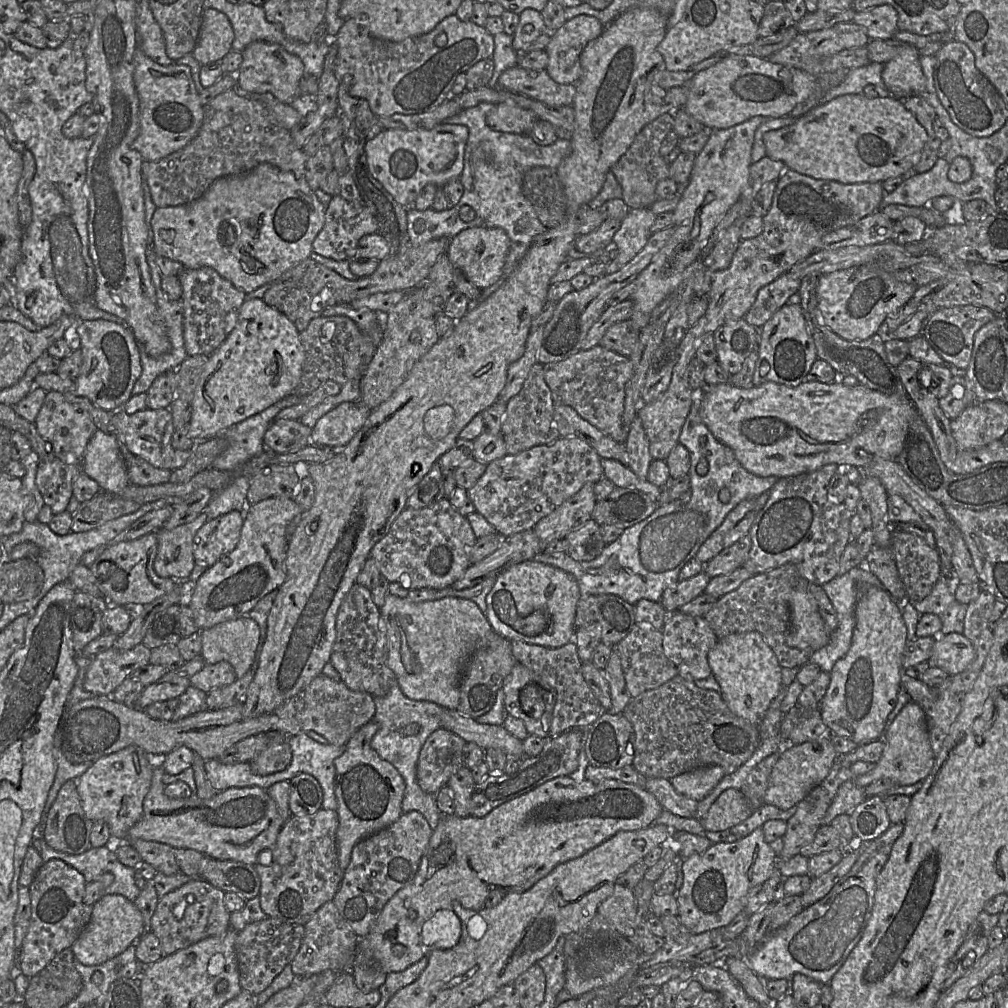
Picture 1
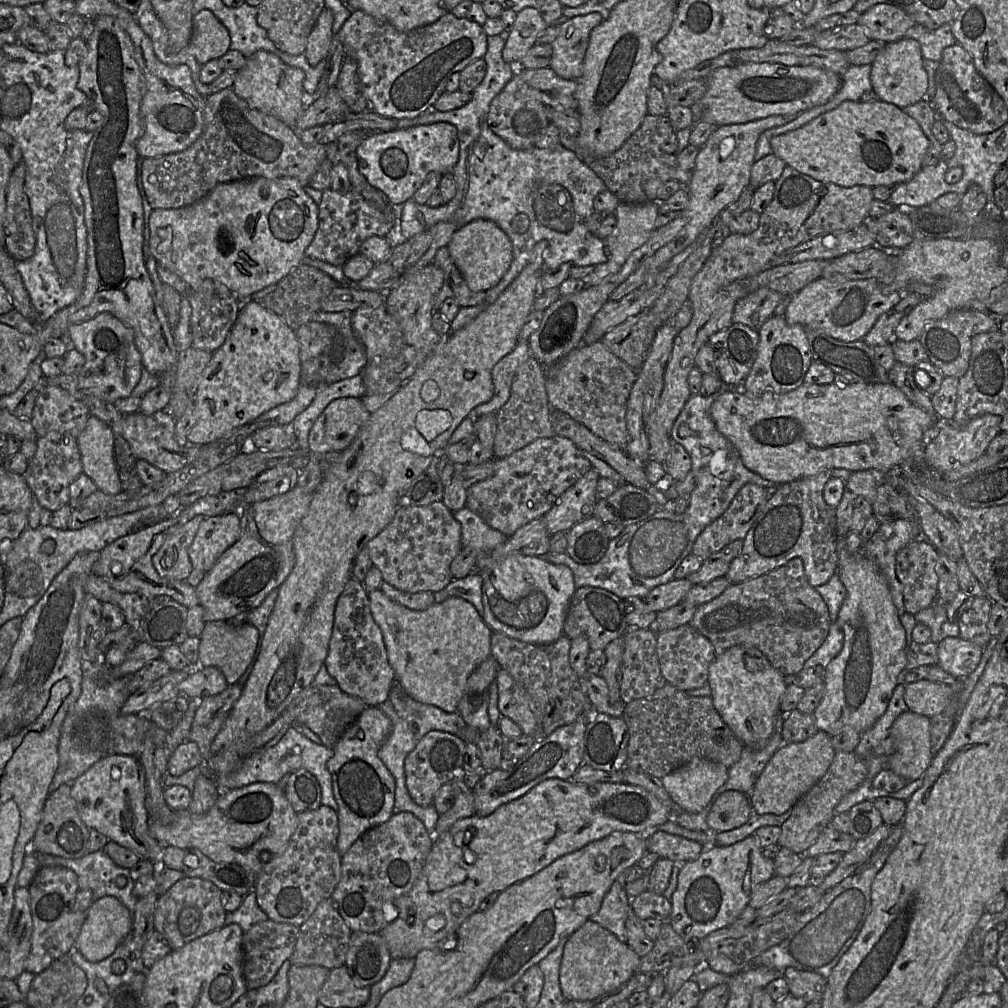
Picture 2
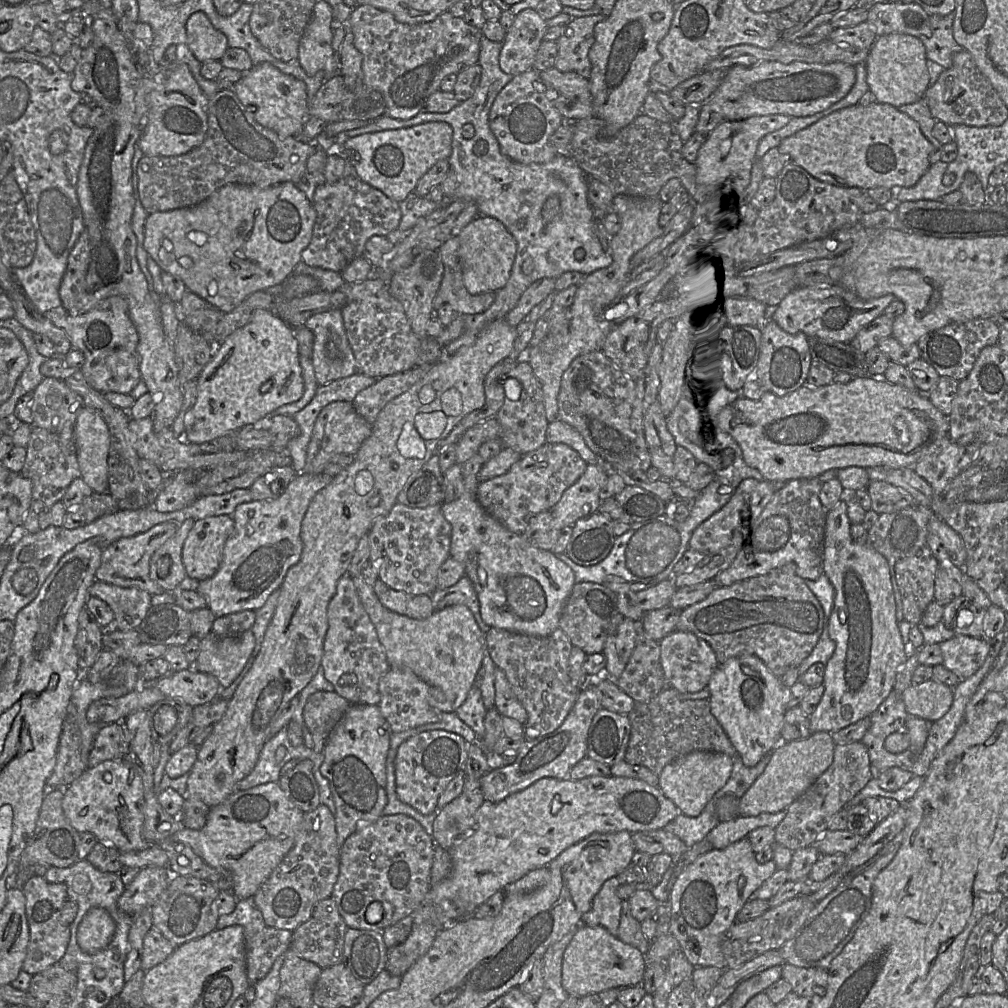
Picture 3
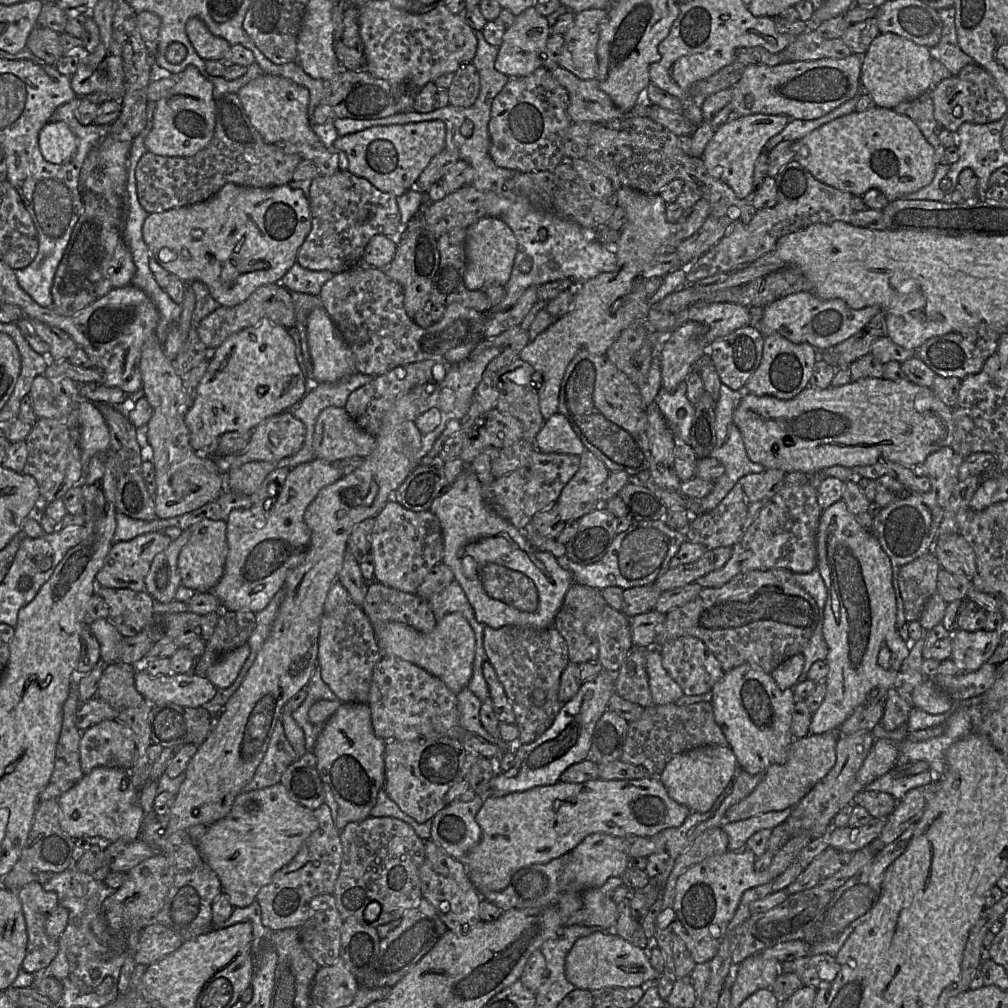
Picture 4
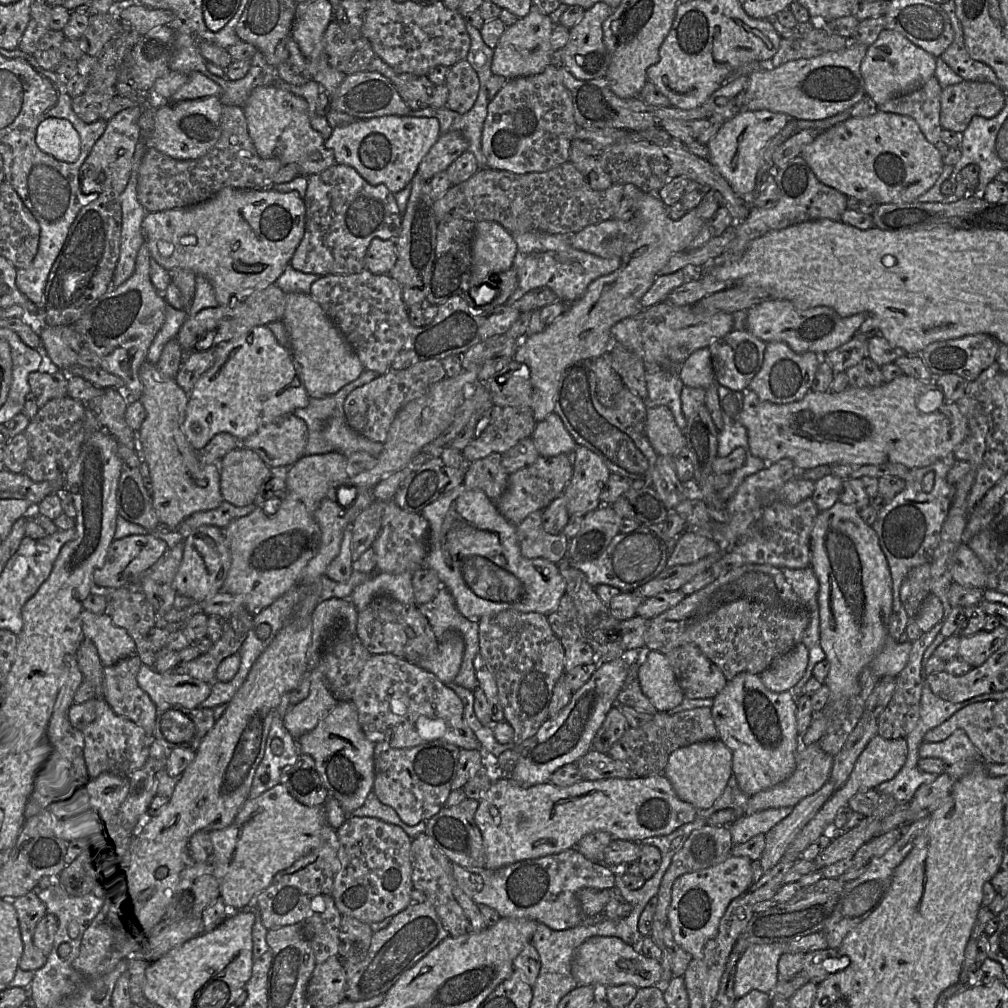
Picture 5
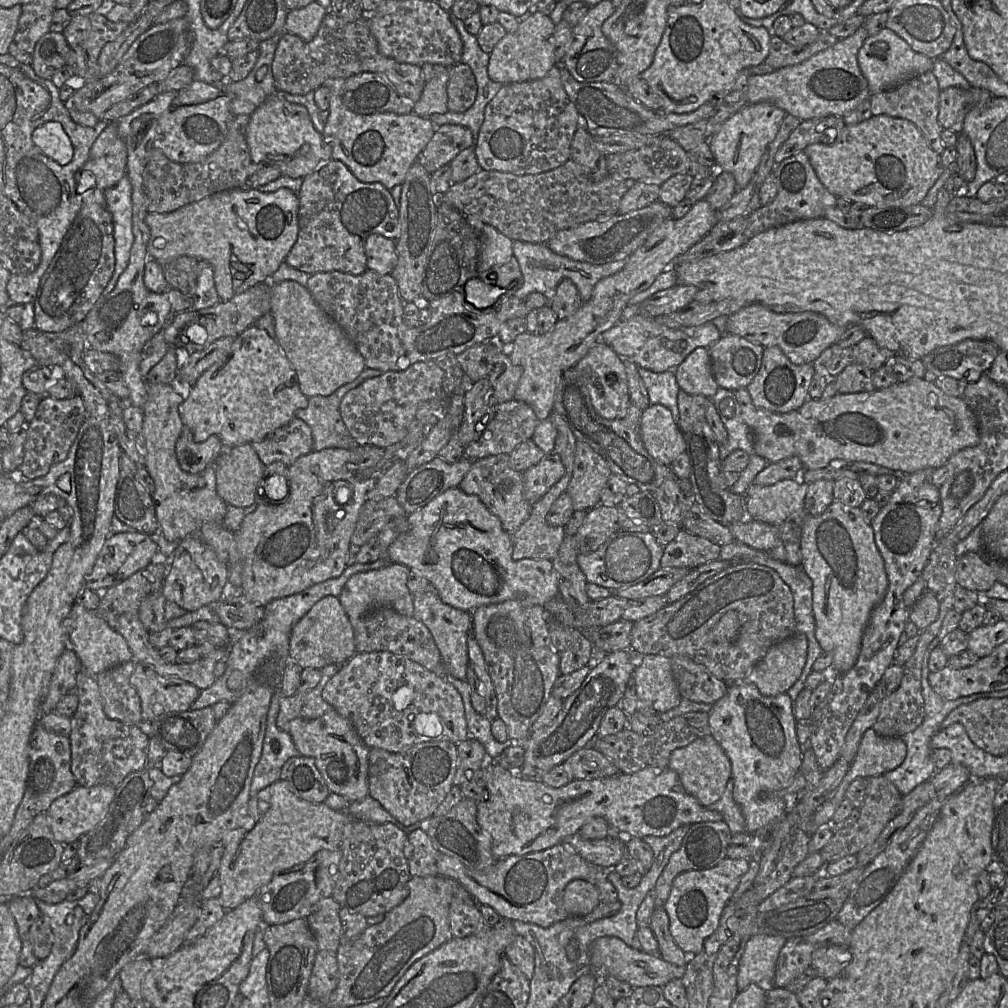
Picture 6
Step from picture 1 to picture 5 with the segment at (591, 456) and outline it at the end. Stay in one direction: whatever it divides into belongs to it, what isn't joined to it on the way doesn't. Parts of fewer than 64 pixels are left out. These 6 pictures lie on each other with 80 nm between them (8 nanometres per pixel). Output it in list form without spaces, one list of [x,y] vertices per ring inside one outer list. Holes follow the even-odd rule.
[[[540,455],[534,463],[509,474],[507,487],[495,501],[495,505],[502,516],[516,526],[529,514],[544,510],[555,498],[563,494],[572,475],[573,455]]]

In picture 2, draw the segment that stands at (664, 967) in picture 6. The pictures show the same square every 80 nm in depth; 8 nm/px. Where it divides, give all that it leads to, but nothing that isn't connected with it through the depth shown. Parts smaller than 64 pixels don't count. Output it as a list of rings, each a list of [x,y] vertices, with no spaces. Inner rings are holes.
[[[588,920],[564,946],[560,965],[560,987],[565,1000],[588,1000],[616,989],[635,973],[641,957],[624,941],[599,924]]]

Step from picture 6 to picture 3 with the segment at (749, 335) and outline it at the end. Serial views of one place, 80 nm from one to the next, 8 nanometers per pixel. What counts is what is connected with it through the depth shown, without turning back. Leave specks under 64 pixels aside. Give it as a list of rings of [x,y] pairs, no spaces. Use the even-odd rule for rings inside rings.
[[[839,284],[820,288],[802,287],[796,288],[782,299],[776,306],[771,319],[789,334],[802,332],[807,337],[815,336],[849,343],[863,327],[881,315],[894,300],[896,300],[895,296],[888,294],[865,301]]]

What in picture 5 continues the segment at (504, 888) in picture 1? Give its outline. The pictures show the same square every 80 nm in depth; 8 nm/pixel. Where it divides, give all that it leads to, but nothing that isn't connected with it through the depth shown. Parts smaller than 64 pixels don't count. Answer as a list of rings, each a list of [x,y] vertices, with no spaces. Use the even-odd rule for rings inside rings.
[[[491,768],[494,773],[492,783],[479,799],[474,814],[474,821],[482,834],[486,869],[494,870],[519,861],[557,854],[575,847],[583,836],[596,831],[607,832],[616,839],[642,842],[653,836],[668,835],[697,817],[697,808],[676,795],[664,774],[629,779],[580,780],[565,787],[550,782],[524,786],[502,771]]]

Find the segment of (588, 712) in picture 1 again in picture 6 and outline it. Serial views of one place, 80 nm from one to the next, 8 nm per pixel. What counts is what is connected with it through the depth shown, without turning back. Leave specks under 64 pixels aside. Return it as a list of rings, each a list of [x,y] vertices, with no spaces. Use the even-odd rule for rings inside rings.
[[[507,600],[477,607],[471,612],[471,615],[473,635],[482,650],[496,690],[498,718],[506,724],[509,739],[524,741],[531,734],[533,723],[552,696],[553,685],[560,675],[560,658],[551,643],[547,628],[547,614],[543,606],[524,606],[516,600]]]

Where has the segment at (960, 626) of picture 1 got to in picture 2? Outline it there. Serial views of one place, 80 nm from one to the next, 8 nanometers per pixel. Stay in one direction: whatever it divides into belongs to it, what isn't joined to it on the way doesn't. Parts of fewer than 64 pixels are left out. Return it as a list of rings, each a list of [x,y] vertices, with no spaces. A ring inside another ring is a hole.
[[[936,600],[914,616],[917,623],[929,627],[931,630],[930,641],[936,644],[947,637],[959,637],[959,624],[948,619],[946,604],[942,602]]]

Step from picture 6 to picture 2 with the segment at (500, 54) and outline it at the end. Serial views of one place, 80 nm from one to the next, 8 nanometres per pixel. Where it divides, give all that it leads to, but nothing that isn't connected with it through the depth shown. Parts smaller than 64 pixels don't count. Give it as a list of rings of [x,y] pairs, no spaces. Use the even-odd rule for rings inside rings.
[[[528,7],[517,13],[512,30],[508,33],[502,51],[506,63],[520,63],[548,27],[539,10]]]

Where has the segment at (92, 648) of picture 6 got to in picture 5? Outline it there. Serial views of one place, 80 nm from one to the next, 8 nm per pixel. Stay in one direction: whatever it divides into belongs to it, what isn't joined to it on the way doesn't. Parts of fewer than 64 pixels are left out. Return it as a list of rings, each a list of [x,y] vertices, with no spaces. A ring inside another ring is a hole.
[[[83,610],[80,614],[83,636],[91,640],[103,667],[135,655],[135,643],[126,630],[115,626],[107,614]]]

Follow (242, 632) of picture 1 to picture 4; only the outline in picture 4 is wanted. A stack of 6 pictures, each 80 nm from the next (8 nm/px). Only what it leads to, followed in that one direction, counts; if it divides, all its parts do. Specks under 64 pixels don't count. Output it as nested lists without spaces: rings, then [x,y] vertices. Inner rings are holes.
[[[245,643],[242,646],[224,654],[205,672],[205,676],[218,688],[227,688],[237,678],[244,662],[250,653],[250,646]]]

